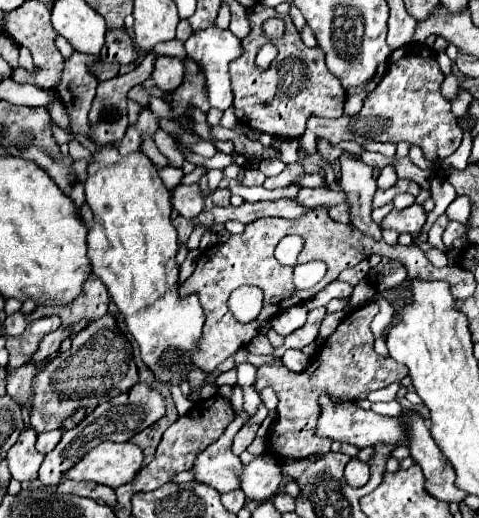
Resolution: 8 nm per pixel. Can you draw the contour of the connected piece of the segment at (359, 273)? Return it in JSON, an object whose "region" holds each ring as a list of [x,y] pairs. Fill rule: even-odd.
{"region":[[[361,261],[361,263],[357,263],[355,267],[341,271],[339,279],[341,279],[341,281],[347,281],[347,283],[351,283],[351,285],[357,285],[357,283],[367,275],[367,271],[369,271],[369,263],[367,263],[367,261]]]}

